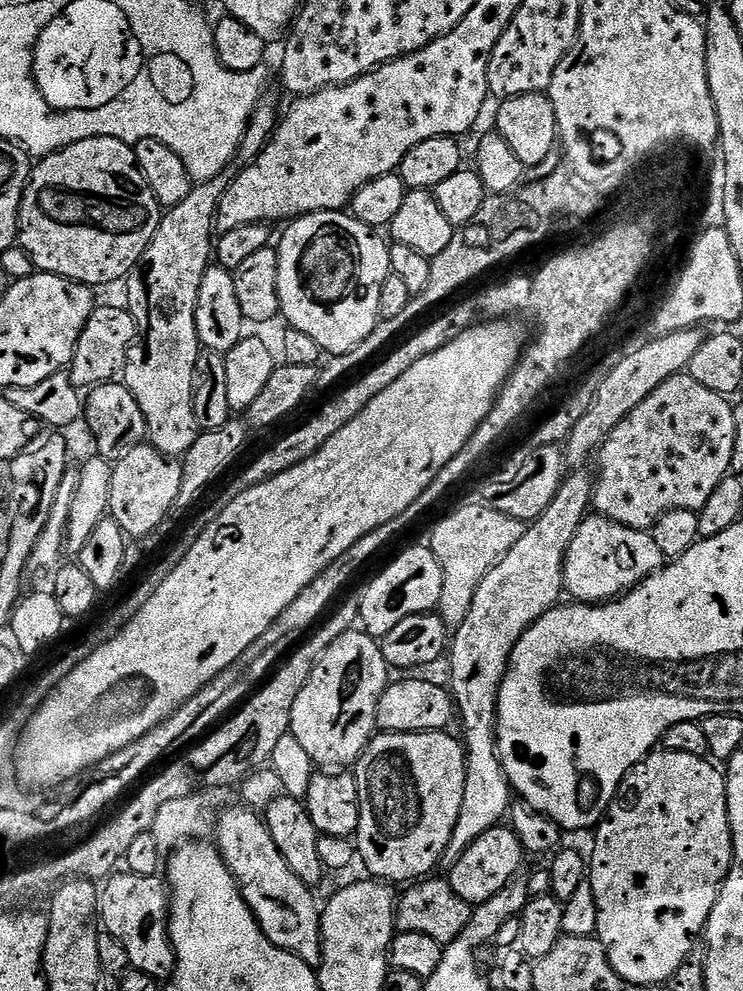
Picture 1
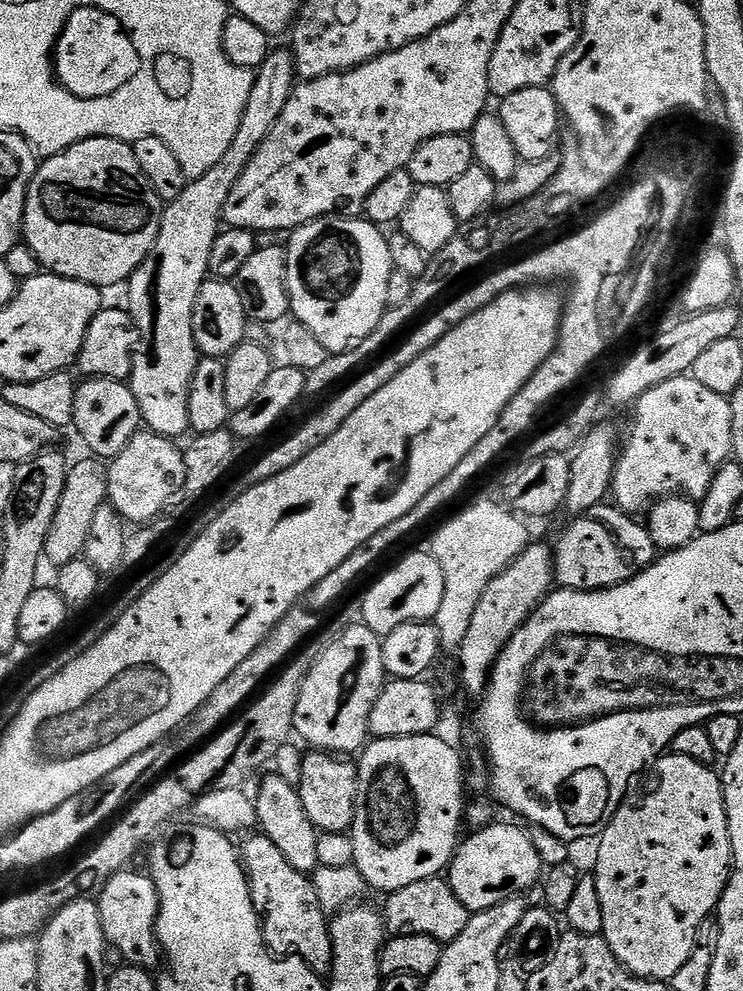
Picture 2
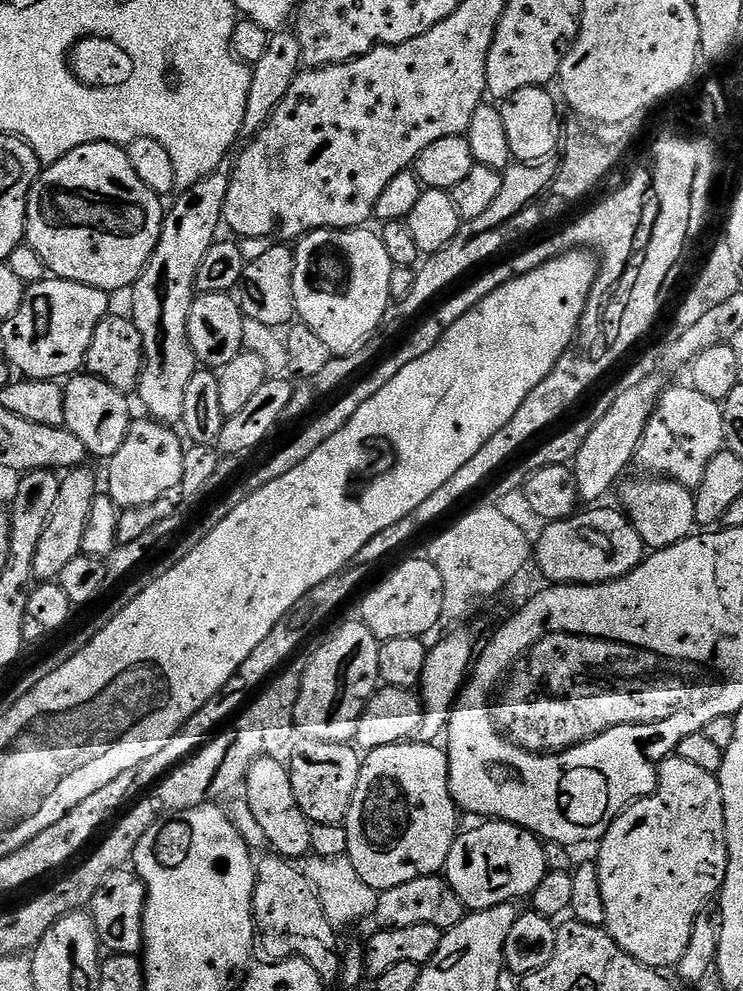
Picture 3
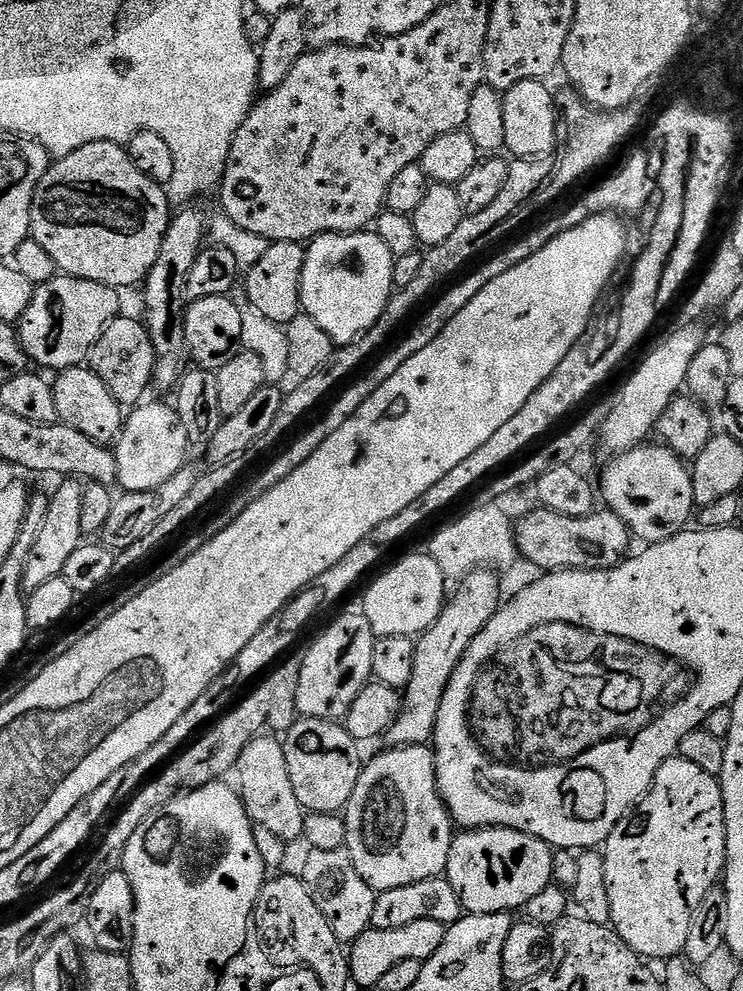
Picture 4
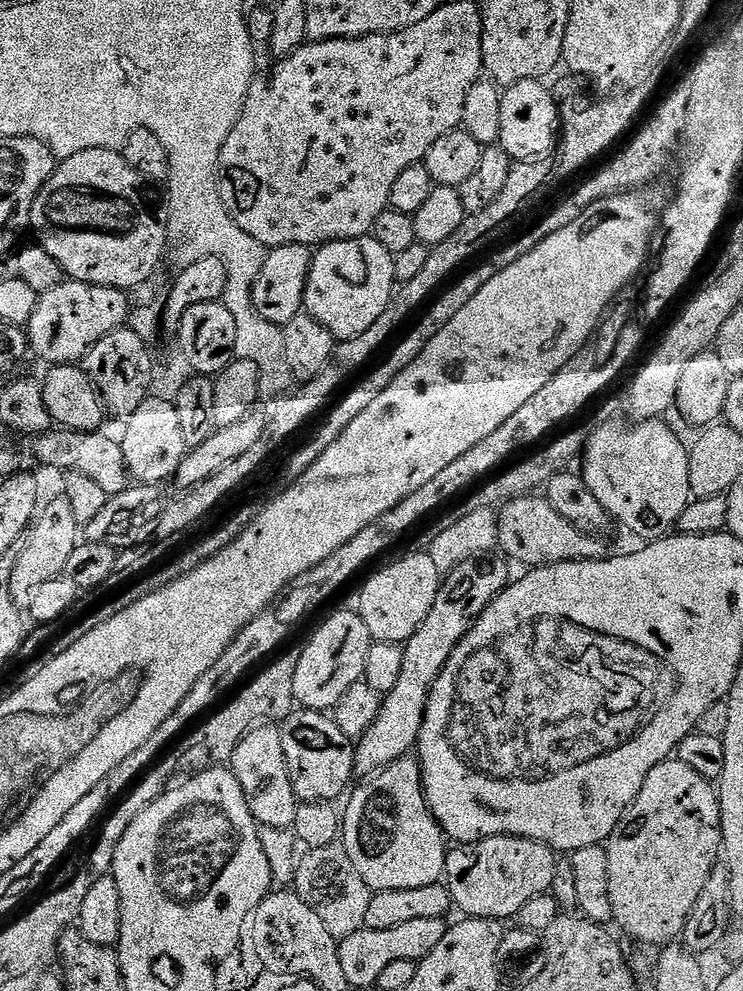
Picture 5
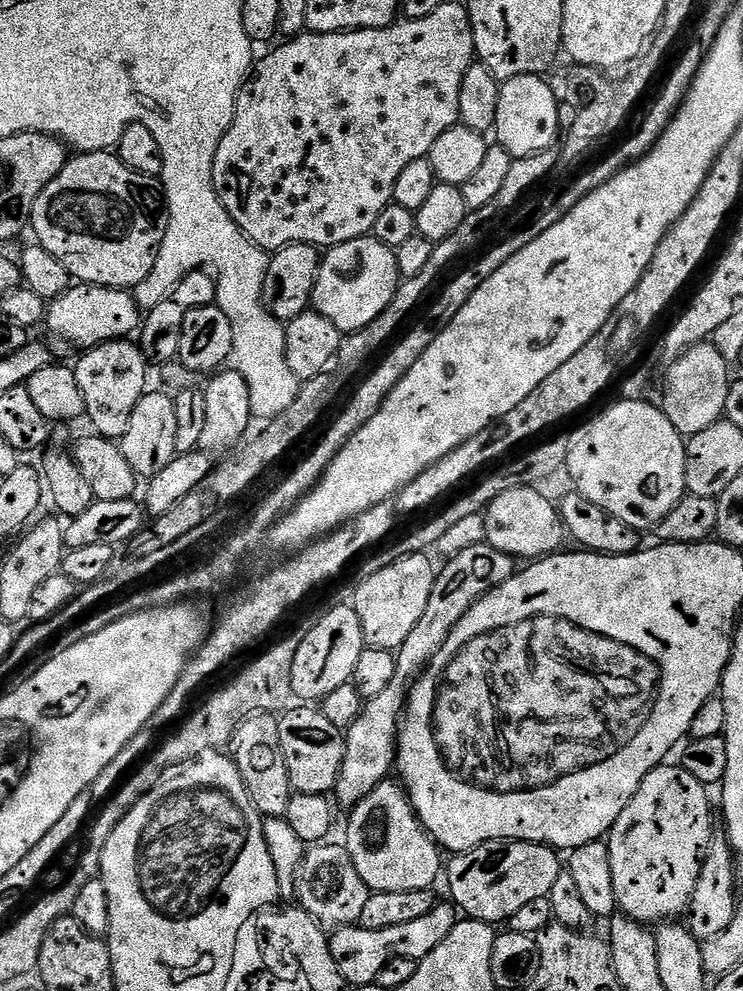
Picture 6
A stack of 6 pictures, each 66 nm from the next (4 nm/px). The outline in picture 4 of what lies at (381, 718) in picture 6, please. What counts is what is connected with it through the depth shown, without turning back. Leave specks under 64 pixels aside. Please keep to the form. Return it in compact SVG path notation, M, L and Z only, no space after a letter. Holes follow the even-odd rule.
M480 568L470 573L455 585L456 593L447 597L440 617L433 628L426 629L416 640L414 650L414 674L410 674L410 682L402 696L402 707L396 720L387 730L388 748L405 748L415 744L427 745L436 735L438 710L442 706L442 694L446 694L446 686L458 666L458 662L466 654L470 642L494 618L502 603L500 597L500 580L495 571Z

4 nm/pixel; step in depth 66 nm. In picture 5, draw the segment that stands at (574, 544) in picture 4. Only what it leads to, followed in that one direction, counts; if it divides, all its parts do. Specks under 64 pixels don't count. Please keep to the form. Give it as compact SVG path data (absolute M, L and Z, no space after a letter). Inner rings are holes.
M536 494L509 500L499 509L497 538L499 551L504 551L503 555L509 561L525 564L523 567L528 570L571 560L599 560L605 555L605 541L601 537L587 536L585 532L578 531L573 524L566 522L566 518L562 518L562 514L558 514L558 510L554 510L554 506L550 506L546 498Z

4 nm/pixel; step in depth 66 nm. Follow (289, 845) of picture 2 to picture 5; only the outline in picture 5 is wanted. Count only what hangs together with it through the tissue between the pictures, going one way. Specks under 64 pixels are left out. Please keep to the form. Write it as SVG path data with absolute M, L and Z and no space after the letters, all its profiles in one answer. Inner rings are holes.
M265 722L244 735L232 755L230 771L238 778L238 786L242 786L242 794L246 794L246 806L250 806L250 814L254 814L257 824L286 829L295 825L298 801L294 786L290 786L282 734L275 723Z

